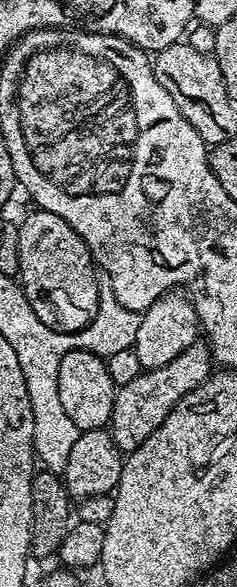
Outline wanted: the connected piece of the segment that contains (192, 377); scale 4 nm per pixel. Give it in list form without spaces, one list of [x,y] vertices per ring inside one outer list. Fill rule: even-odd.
[[[197,341],[191,343],[186,350],[174,357],[170,365],[162,365],[153,371],[141,370],[134,381],[128,381],[126,385],[116,388],[114,397],[114,409],[110,420],[110,430],[118,449],[122,453],[127,453],[138,449],[162,421],[166,421],[166,416],[170,414],[170,409],[186,397],[198,385],[205,383],[214,373],[214,360],[211,346],[207,342]]]

